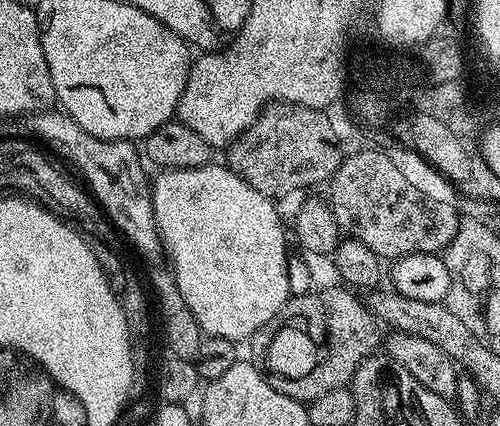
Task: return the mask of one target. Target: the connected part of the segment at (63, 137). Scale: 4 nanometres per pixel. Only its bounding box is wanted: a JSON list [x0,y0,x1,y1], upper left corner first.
[30,108,155,251]

